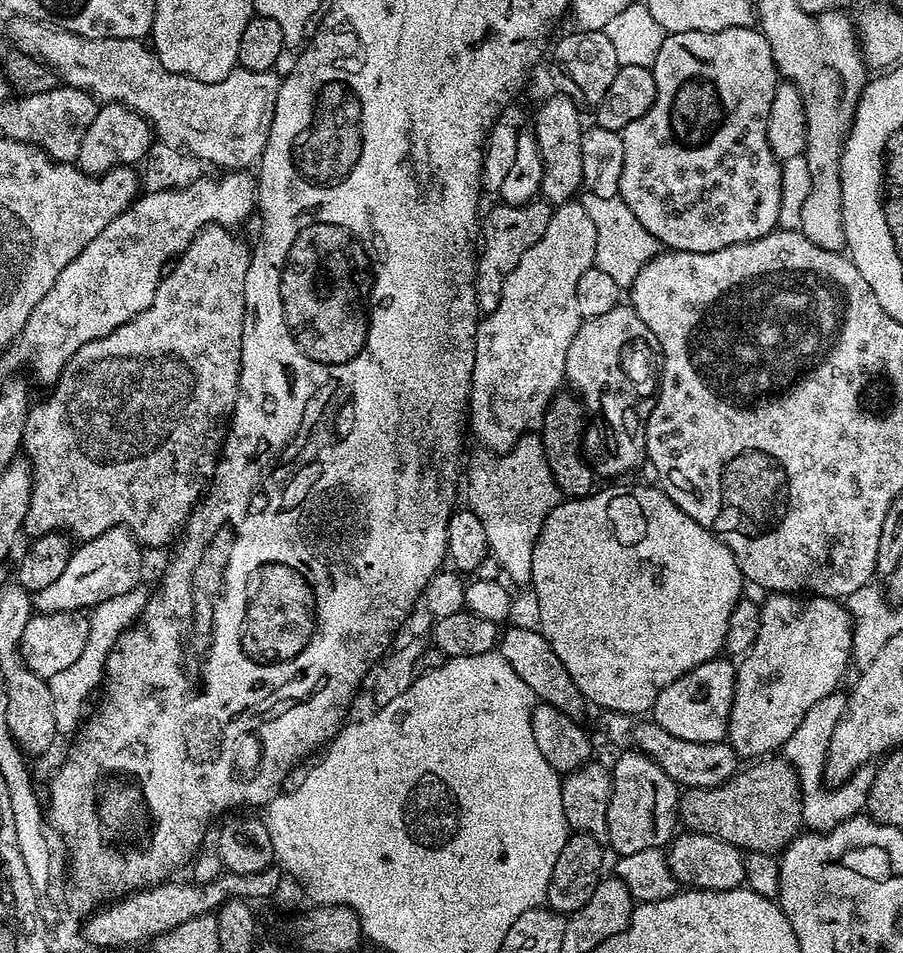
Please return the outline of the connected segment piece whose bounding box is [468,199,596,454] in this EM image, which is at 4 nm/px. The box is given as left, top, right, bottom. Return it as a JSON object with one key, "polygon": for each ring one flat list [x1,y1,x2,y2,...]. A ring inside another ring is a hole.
{"polygon":[[575,199,555,205,542,238,538,238,538,242,534,242,534,246,522,254,518,266,510,270,506,286,502,286,502,302,498,302,498,310,487,313,477,323,468,411,471,435,473,432,492,451,489,453,506,453,525,433,536,434,543,428,546,410,565,383,566,354,582,323,578,314,578,278,582,278,582,274,586,274,586,270,590,270,595,263,596,231,583,203]]}

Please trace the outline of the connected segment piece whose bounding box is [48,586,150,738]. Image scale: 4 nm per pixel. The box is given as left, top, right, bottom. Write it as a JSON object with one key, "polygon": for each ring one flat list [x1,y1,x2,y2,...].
{"polygon":[[137,586,131,588,126,594,118,594,116,598,110,598,91,609,88,616,86,646,83,647,78,662,74,662,74,666,66,666,66,670,54,674,48,680,50,698,54,698,54,726,56,727,57,737,64,738,68,735,68,737,71,737,81,727,86,716,84,703,87,702,88,695,92,691,95,693,101,687,106,658,110,654,110,650,118,642,120,635,139,621,149,599,149,589,147,592,144,586]]}

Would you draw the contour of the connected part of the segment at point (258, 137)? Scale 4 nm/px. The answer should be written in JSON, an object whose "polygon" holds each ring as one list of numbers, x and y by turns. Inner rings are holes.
{"polygon":[[12,16,9,19,8,32,12,35,15,51,30,54,35,60,40,60,47,68,57,73,59,79,69,88,81,88,96,97,97,101,104,104,124,104,130,110,143,116,151,124,152,131,161,141,170,144,182,151,194,156,205,165,213,164,216,170,248,170,259,161,266,146,266,138,270,134,270,122,274,122,274,106,278,102,278,90,280,89,281,77,275,71,259,72,258,70,246,70,236,67,226,78,221,81,198,81,193,76,184,76,178,70,164,68,162,62,156,56,155,51,144,40,131,40,130,38,82,38,73,32,67,32,61,28,53,28,51,24,43,24,37,20,31,20,25,16]]}

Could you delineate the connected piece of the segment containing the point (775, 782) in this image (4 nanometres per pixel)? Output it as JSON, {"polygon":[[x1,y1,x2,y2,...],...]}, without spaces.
{"polygon":[[776,758,749,763,748,769,737,771,725,784,687,789,679,797,679,823,689,832,722,838,745,853,783,853,793,838,801,835,804,796,792,765,783,758,772,759]]}

